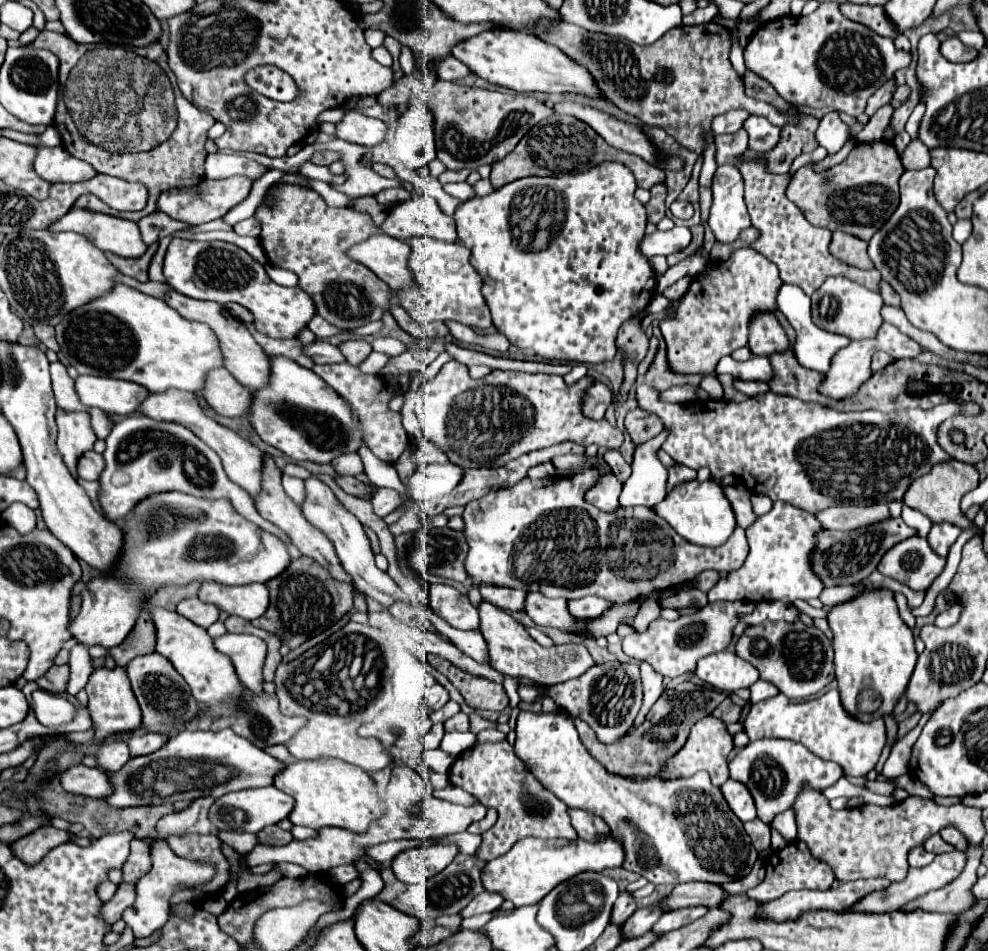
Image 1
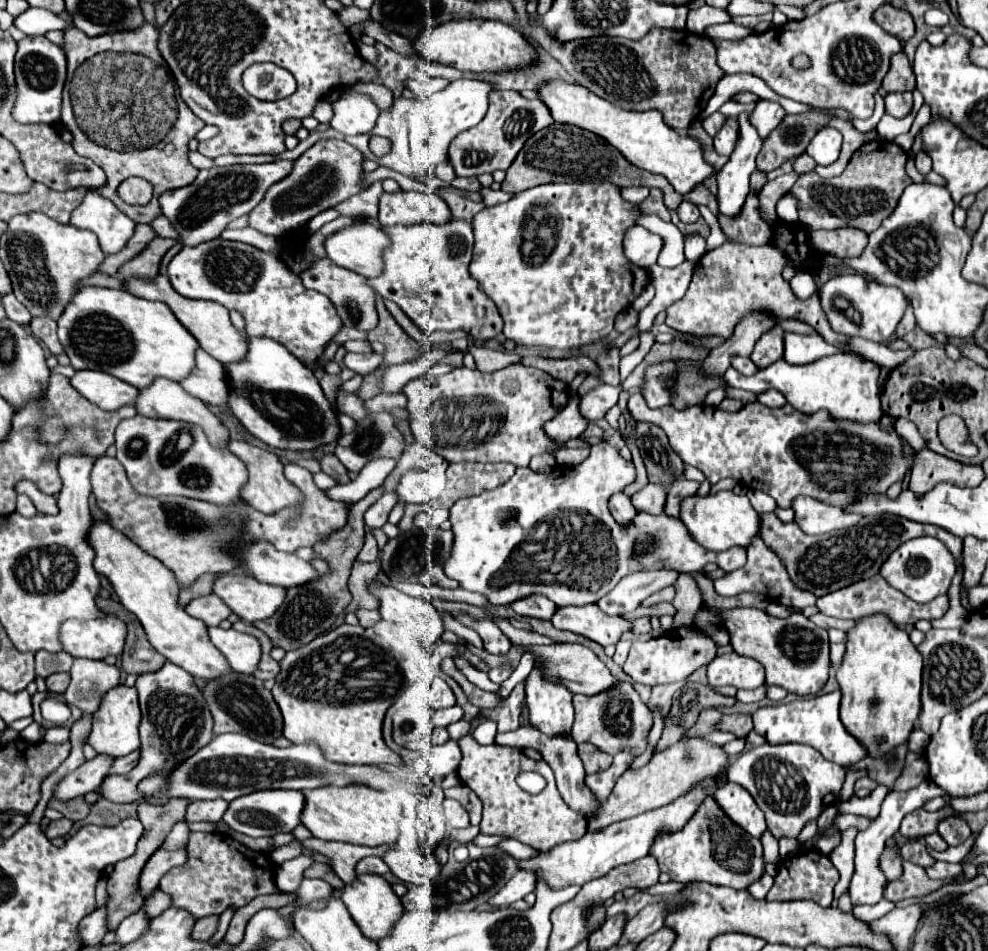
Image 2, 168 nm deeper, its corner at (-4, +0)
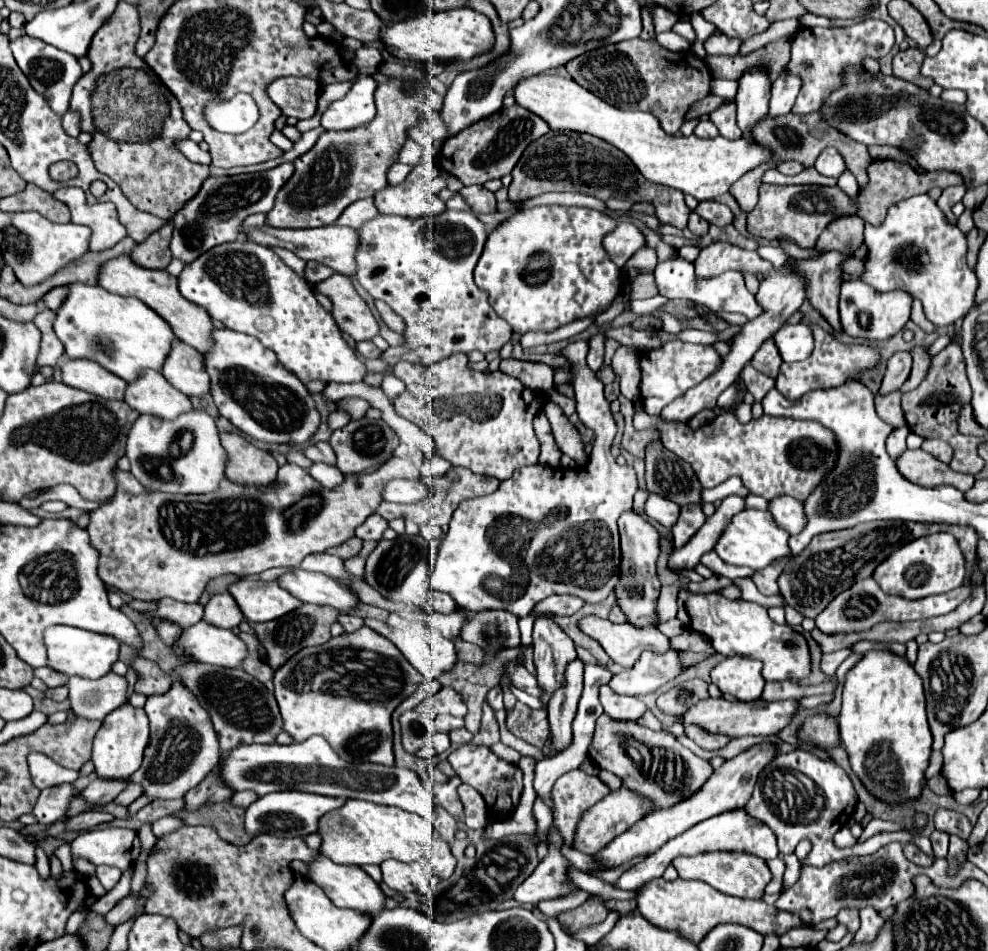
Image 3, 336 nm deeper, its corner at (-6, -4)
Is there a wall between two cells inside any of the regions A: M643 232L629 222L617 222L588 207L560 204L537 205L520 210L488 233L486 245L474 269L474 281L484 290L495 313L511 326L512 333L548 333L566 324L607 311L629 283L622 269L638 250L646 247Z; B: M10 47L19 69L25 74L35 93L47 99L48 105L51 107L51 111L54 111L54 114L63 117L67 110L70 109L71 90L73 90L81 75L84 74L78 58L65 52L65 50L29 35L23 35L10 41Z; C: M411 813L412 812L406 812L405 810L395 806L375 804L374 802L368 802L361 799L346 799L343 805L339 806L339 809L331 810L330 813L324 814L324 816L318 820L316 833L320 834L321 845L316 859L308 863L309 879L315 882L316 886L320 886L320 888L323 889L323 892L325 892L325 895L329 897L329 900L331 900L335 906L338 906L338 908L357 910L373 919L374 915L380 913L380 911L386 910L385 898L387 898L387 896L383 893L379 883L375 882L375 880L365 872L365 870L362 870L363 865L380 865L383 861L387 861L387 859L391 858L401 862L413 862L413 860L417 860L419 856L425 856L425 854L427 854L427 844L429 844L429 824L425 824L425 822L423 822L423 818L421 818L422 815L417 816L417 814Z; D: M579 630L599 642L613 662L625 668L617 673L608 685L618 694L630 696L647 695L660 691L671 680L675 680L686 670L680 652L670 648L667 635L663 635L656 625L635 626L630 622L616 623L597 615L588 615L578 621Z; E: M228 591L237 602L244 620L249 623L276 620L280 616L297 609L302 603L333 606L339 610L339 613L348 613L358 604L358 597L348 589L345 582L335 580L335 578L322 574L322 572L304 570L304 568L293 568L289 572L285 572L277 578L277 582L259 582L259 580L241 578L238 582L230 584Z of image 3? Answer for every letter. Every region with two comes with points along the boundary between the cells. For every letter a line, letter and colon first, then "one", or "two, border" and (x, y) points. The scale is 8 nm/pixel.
A: two, border (618, 222), (614, 229), (602, 240), (602, 245), (610, 259), (621, 269)
B: one
C: two, border (318, 854), (321, 853), (337, 863), (361, 867)
D: two, border (670, 648), (664, 652), (646, 649), (634, 661), (632, 666), (625, 669)
E: two, border (276, 582), (289, 592), (302, 602)

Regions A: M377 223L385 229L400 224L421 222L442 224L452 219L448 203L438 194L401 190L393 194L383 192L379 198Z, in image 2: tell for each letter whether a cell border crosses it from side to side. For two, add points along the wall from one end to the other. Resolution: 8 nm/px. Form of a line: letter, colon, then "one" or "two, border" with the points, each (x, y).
A: one

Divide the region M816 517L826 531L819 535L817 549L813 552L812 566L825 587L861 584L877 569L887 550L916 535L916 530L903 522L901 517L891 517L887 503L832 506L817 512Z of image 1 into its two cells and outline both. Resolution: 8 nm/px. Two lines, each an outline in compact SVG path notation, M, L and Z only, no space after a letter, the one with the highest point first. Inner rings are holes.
M887 503L832 506L817 512L816 517L820 519L826 531L852 531L892 518Z
M892 517L888 521L852 531L825 531L820 533L817 549L813 552L813 570L821 578L825 587L861 584L877 569L887 550L914 535L916 530L903 522L901 517Z

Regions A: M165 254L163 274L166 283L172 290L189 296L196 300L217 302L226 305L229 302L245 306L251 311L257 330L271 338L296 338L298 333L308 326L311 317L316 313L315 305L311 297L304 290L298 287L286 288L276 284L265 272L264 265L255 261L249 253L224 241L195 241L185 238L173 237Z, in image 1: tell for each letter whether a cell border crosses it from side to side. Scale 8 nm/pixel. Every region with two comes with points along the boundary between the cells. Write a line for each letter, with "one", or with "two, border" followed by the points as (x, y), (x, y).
A: one

